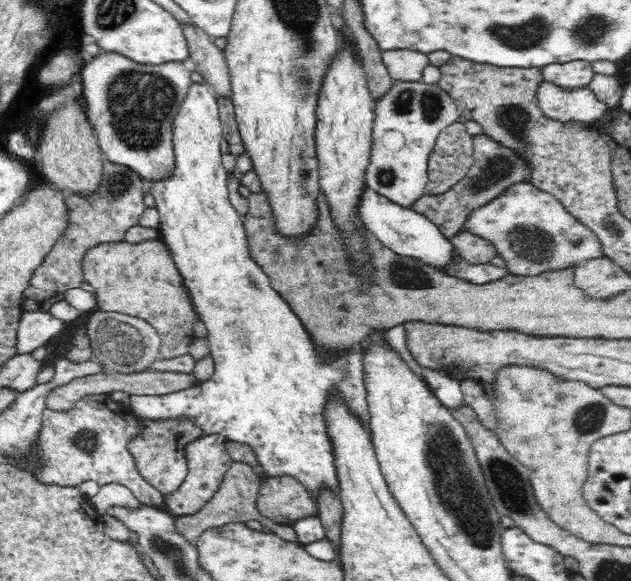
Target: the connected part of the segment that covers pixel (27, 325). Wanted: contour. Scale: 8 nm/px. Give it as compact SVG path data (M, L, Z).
M21 310L20 313L16 335L17 354L34 352L66 328L66 322L56 319L49 312Z

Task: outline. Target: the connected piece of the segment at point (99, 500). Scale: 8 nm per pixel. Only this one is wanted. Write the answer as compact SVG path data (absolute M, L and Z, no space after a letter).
M104 484L98 493L89 499L89 506L100 516L106 514L106 510L115 506L122 506L128 510L140 510L142 503L125 486L121 484Z

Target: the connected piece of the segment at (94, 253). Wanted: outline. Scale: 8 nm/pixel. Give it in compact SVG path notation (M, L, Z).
M148 240L141 244L110 242L90 248L82 260L85 282L94 287L97 311L121 312L148 321L161 338L161 359L170 360L189 354L195 336L193 326L197 321L190 296L169 248L164 242Z

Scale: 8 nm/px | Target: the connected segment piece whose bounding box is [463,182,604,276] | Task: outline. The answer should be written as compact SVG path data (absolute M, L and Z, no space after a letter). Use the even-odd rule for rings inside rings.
M530 182L513 184L494 200L473 210L463 229L492 244L498 257L506 262L508 273L515 275L536 276L604 257L592 230L578 223L556 197Z

